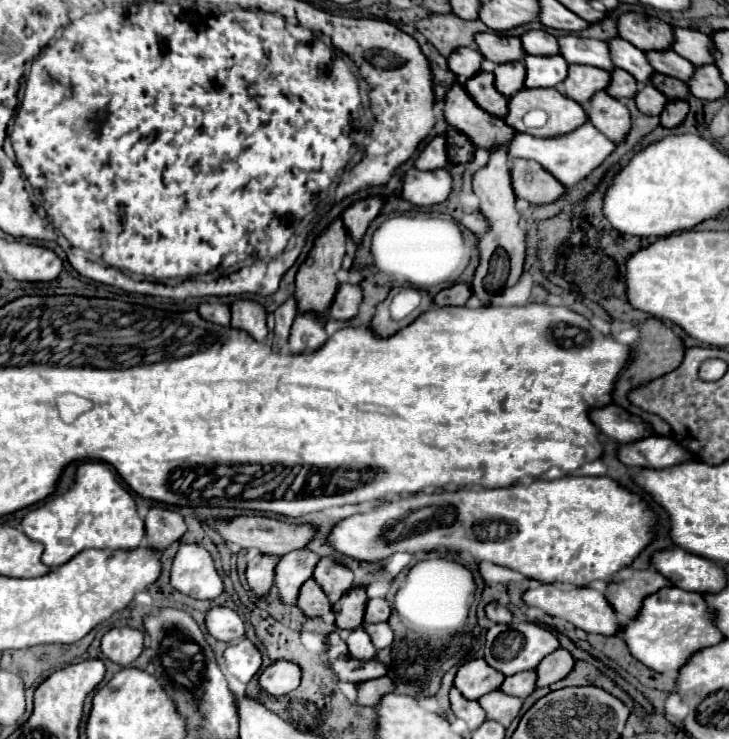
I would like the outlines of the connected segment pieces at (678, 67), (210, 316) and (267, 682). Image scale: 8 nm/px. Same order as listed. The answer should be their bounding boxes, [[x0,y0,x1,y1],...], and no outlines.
[[646,49,694,81],[198,301,230,325],[258,661,300,697]]

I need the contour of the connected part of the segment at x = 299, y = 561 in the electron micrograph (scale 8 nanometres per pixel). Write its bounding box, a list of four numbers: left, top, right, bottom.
[274,551,318,605]

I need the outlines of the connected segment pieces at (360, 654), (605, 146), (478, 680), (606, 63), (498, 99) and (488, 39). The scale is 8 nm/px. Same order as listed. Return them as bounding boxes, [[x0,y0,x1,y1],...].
[[346,627,376,659],[508,123,614,187],[454,659,504,699],[558,35,614,71],[464,71,508,117],[476,31,524,63]]

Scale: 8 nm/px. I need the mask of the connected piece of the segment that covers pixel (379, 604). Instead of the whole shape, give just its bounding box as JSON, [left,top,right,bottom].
[364,599,390,623]

